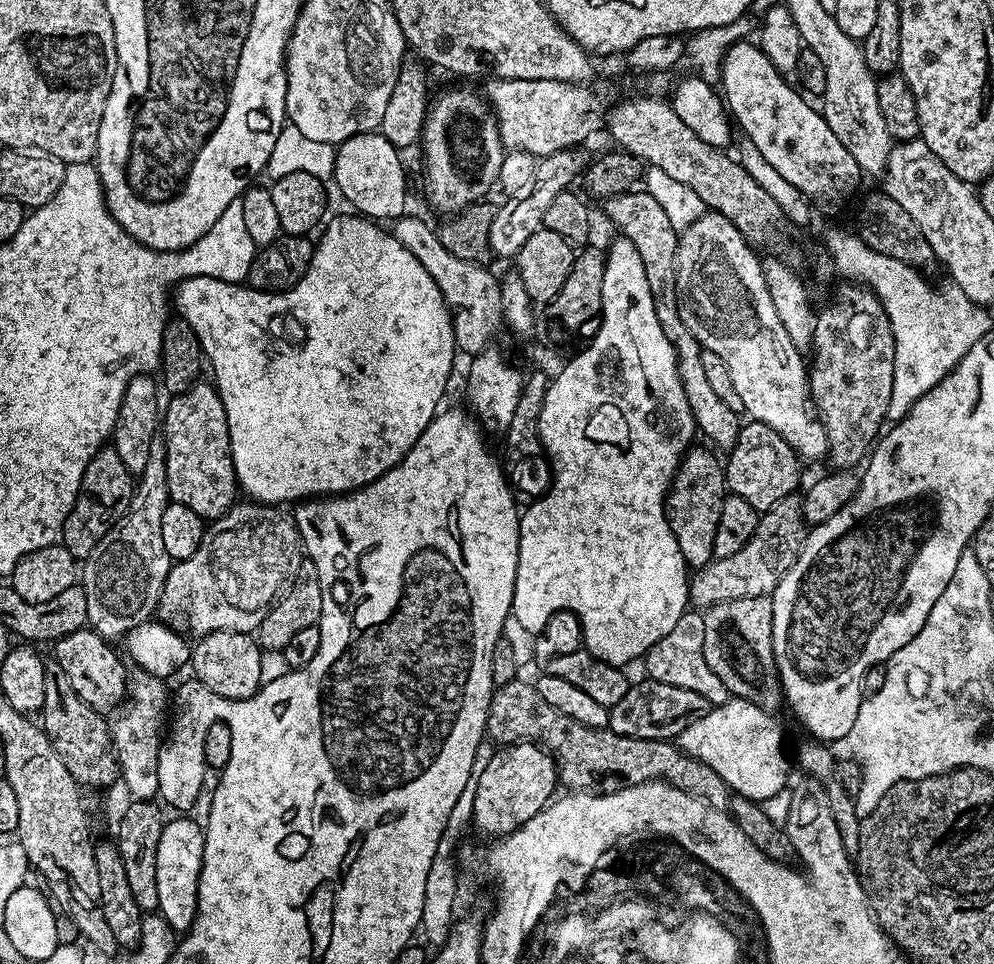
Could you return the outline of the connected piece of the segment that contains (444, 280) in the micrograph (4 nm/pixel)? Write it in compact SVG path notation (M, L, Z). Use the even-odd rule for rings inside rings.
M411 214L399 217L391 225L390 231L406 250L410 250L410 254L414 254L414 258L418 258L418 262L422 262L422 266L426 266L430 278L434 278L452 313L452 329L456 335L457 349L464 351L465 348L468 354L475 354L489 347L491 340L488 339L499 330L500 324L502 328L505 323L500 280L491 272L493 269L466 262L462 258L454 258L454 254L450 254L446 246L442 246L437 229Z

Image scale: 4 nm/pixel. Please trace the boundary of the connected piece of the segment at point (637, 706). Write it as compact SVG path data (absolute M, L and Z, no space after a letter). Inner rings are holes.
M641 679L641 684L633 683L626 690L622 702L618 702L608 714L608 727L614 734L643 740L675 741L698 718L706 718L709 702L694 690L682 690L682 686L670 686L666 682Z

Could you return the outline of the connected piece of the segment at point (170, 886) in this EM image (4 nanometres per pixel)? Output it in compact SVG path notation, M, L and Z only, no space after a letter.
M172 820L163 825L158 838L156 866L158 914L173 932L183 934L194 922L198 910L198 882L204 853L204 830L201 821Z

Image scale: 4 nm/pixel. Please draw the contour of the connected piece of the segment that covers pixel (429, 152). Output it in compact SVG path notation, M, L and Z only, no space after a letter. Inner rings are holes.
M452 88L449 92L444 92L440 97L431 101L428 109L428 116L424 119L424 134L422 137L422 149L424 148L424 166L428 170L428 200L440 212L448 212L444 214L459 214L472 204L479 204L485 199L484 196L492 187L495 186L496 180L501 179L502 169L504 167L504 157L506 149L504 143L500 141L500 125L496 123L496 117L490 107L489 101L483 95L480 96L476 92L471 92L468 88Z

